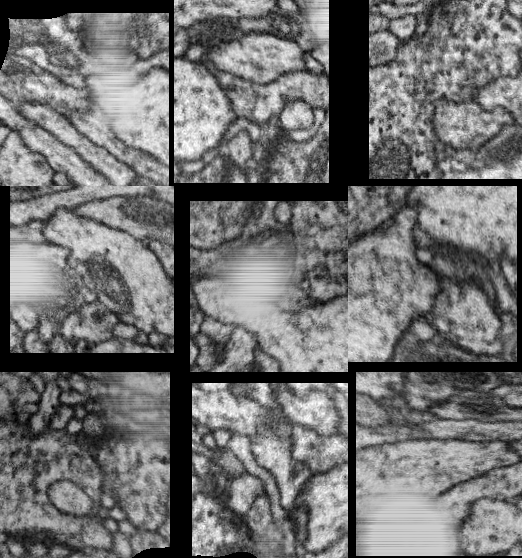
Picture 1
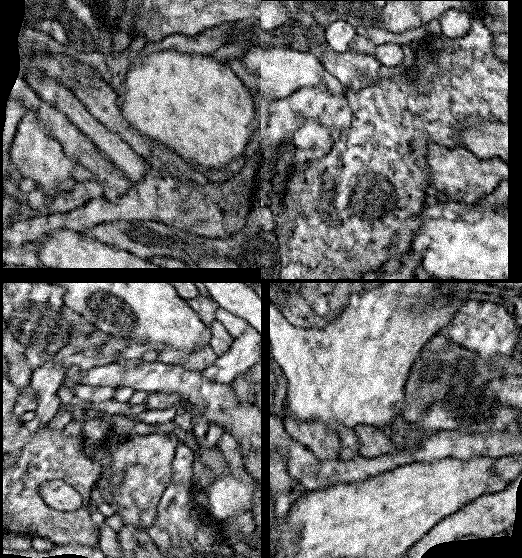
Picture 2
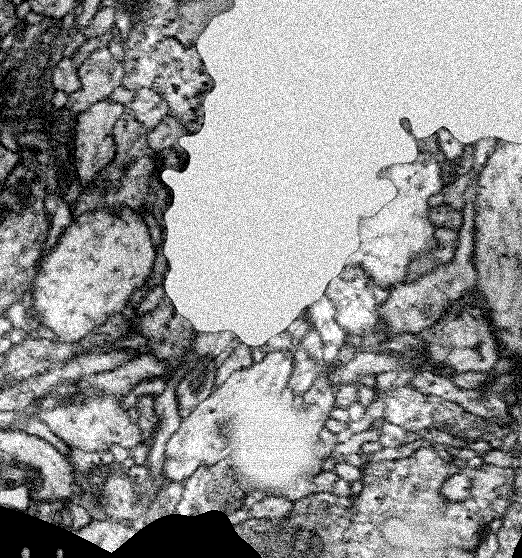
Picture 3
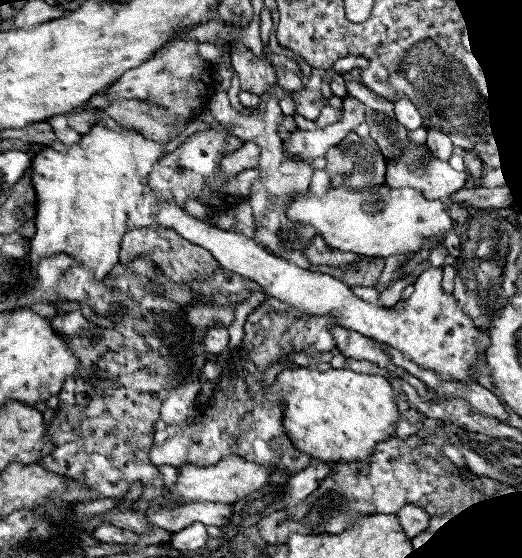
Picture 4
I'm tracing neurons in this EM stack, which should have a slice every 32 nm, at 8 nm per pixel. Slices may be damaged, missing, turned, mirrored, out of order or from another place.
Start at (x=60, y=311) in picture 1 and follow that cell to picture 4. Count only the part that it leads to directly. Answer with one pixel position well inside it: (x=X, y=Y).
(x=416, y=166)

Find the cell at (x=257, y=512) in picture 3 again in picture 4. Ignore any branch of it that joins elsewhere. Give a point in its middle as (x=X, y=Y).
(x=406, y=113)

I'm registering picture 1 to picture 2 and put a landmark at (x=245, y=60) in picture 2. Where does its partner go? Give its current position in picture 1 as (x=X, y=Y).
(x=217, y=56)

